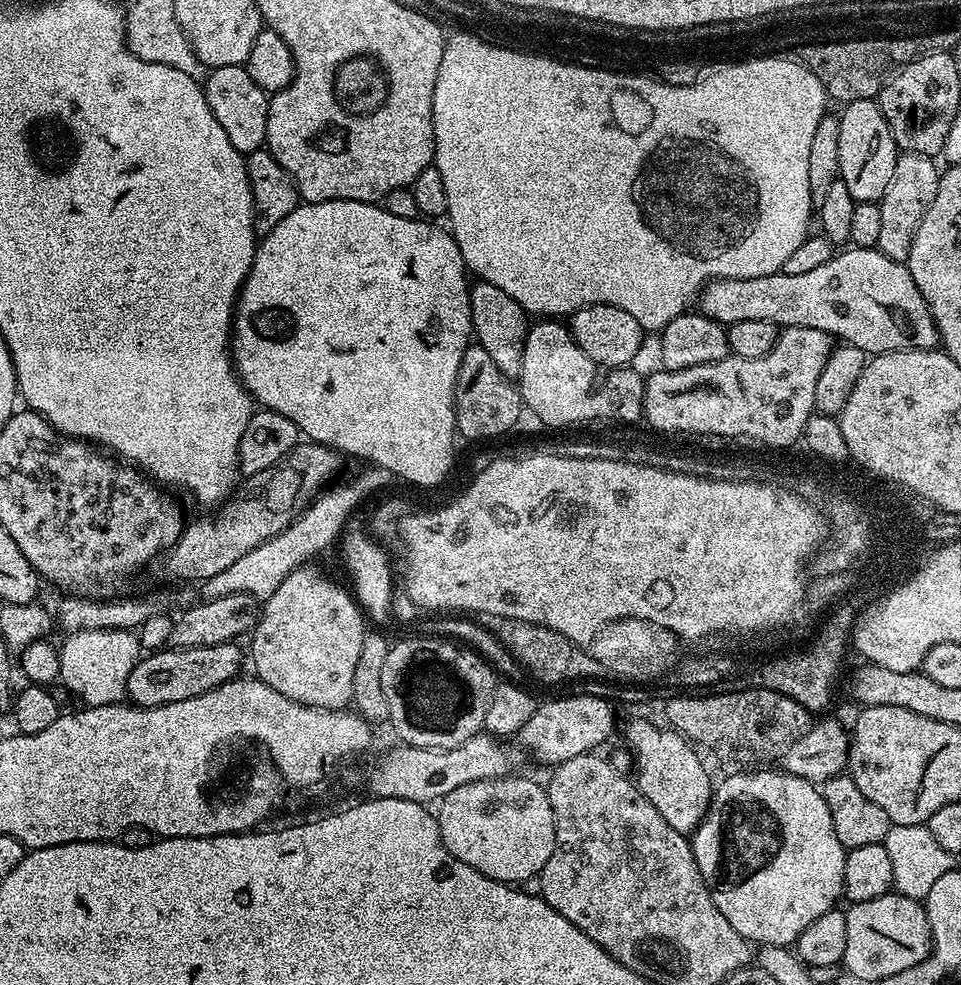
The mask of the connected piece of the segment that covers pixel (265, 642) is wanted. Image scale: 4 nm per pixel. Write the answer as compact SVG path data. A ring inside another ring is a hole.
M312 567L293 570L272 597L263 601L250 632L252 664L259 680L294 702L344 710L352 698L354 666L362 654L366 616L344 584L335 584L322 569Z

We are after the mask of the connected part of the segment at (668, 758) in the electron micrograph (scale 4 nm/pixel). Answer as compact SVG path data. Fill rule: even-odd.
M632 720L625 730L627 747L638 767L635 769L634 783L640 792L674 830L685 834L695 832L708 812L708 803L712 800L714 780L708 777L697 749L679 732L671 727L659 728L648 720ZM692 748L693 749L692 749ZM640 764L640 769L639 768Z

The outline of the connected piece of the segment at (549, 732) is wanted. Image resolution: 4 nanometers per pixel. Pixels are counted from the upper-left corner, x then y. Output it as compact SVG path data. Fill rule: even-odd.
M594 695L558 697L537 703L534 715L518 733L519 747L540 764L555 766L575 756L587 756L616 728L616 712L611 699Z

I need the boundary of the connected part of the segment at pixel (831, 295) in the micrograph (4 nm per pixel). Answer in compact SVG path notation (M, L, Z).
M845 247L823 262L822 266L806 274L786 274L781 270L762 278L711 280L705 284L698 297L698 308L703 315L725 326L734 322L757 320L770 322L781 329L806 326L810 330L822 330L837 341L852 344L872 356L881 356L887 352L926 352L941 347L938 326L930 314L930 306L926 298L922 298L922 290L918 290L907 263L886 258L886 254L882 254L877 247Z

